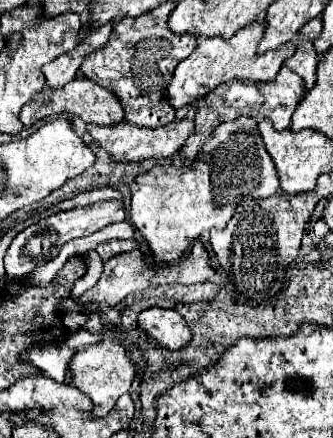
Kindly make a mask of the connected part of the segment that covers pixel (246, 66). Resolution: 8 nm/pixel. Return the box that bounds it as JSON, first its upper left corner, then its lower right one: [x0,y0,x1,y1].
[164,21,296,109]

